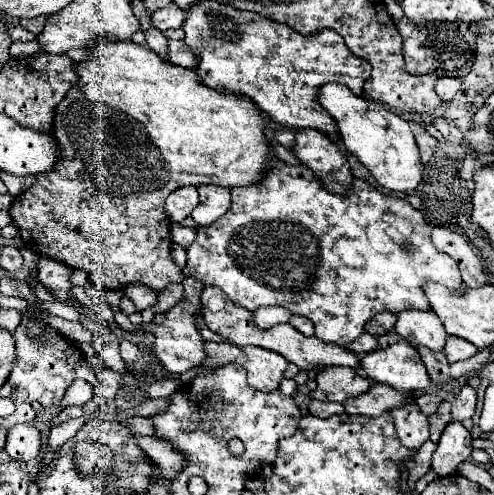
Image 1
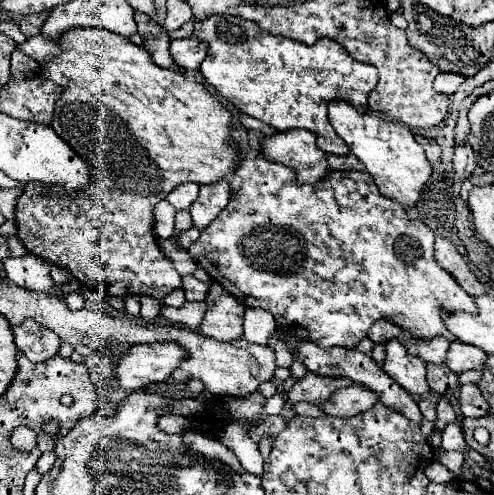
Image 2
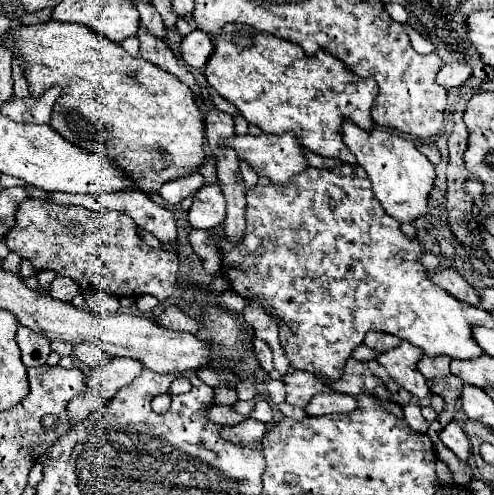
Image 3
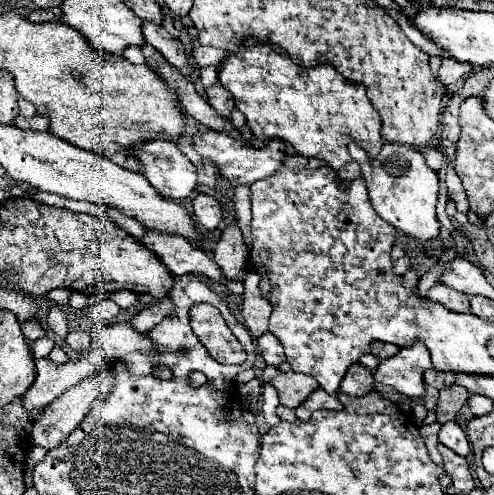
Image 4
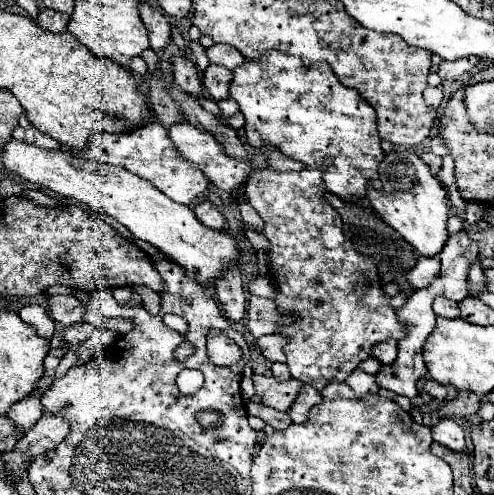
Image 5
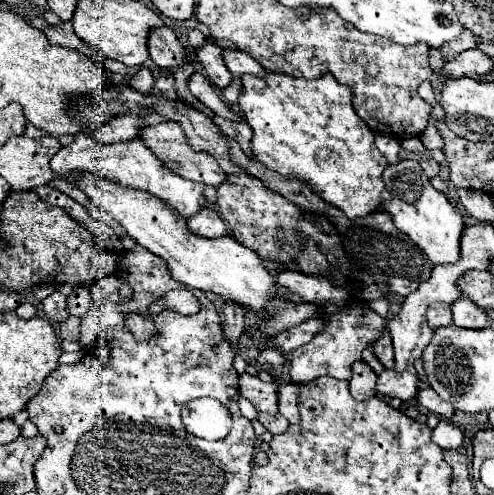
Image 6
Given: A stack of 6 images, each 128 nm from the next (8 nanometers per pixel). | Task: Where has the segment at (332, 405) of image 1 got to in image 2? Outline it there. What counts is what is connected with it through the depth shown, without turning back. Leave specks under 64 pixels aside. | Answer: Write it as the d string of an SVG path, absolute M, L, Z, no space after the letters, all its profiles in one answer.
M298 402L298 404L294 406L294 410L296 410L298 416L312 416L312 418L318 418L318 416L324 414L324 412L320 412L318 406L314 406L314 404L304 404L304 402Z

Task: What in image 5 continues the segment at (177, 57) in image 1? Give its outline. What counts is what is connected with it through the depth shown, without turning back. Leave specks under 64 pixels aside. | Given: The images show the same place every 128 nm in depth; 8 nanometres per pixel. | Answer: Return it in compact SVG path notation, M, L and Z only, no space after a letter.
M214 44L214 46L210 46L206 52L208 52L210 62L222 64L222 66L226 66L228 70L236 70L240 64L246 62L246 56L240 54L240 52L238 52L234 46L230 46L230 44Z

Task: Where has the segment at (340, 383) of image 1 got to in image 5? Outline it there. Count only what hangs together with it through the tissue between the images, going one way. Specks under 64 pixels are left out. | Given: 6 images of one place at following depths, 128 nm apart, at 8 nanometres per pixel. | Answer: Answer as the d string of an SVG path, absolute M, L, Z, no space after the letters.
M252 376L254 382L254 390L256 390L256 398L260 398L260 402L264 406L276 408L280 412L286 412L294 400L294 396L298 396L298 390L302 388L300 382L296 380L286 380L286 382L278 382L272 376Z

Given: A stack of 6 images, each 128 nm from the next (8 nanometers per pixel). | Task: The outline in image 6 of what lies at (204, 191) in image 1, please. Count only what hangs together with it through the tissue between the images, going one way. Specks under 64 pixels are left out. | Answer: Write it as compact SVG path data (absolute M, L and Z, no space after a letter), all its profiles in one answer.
M210 206L204 208L204 212L198 212L192 220L188 220L188 230L202 238L220 238L228 234L228 226Z

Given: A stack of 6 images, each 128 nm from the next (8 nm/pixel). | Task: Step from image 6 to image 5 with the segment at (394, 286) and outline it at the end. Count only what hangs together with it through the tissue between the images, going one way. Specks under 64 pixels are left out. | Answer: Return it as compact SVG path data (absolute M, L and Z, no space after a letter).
M420 258L416 268L408 272L408 284L414 290L420 290L436 278L436 272L438 272L438 258Z

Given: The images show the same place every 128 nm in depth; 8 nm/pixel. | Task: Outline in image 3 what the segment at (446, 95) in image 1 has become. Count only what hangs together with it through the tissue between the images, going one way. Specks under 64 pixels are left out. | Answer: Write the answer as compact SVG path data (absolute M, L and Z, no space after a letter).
M446 64L438 74L436 74L436 82L440 86L444 86L446 90L454 88L454 86L462 86L464 80L468 80L472 76L472 70L468 70L462 76L462 68L454 68L454 64Z

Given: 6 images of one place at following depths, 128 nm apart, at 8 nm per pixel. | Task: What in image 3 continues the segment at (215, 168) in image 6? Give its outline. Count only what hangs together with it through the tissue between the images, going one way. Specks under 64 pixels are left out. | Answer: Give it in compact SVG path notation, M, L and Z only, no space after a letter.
M286 132L282 136L274 136L274 134L260 134L260 136L232 136L228 140L224 140L226 148L232 148L238 156L238 160L248 162L254 172L258 176L266 176L272 182L288 182L296 172L304 172L308 168L306 158L304 158L304 148L300 148L300 142L296 140L296 136L292 136L292 132Z

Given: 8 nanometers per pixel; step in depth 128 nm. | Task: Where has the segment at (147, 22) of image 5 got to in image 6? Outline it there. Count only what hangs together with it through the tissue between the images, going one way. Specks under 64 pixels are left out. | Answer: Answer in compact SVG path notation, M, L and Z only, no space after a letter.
M158 28L148 36L152 62L162 70L176 70L186 64L186 50L170 28Z

